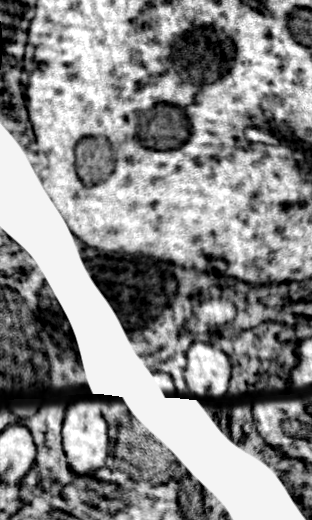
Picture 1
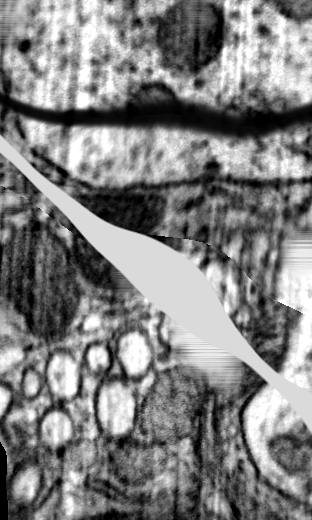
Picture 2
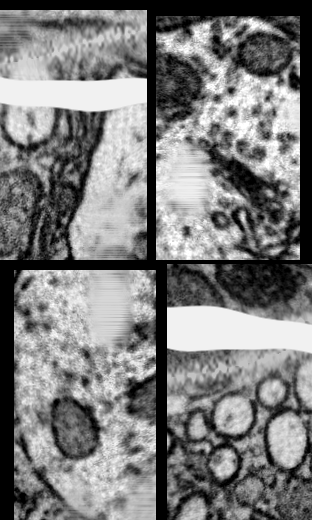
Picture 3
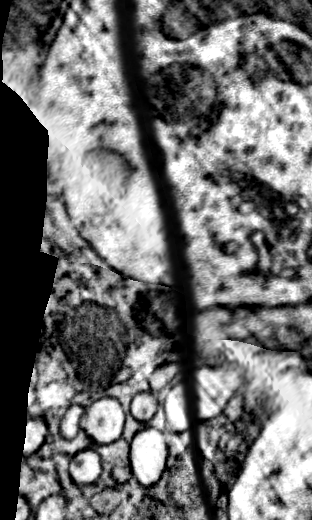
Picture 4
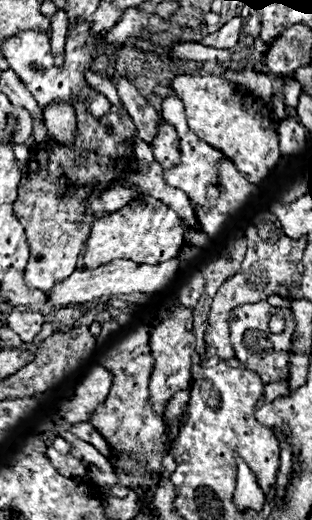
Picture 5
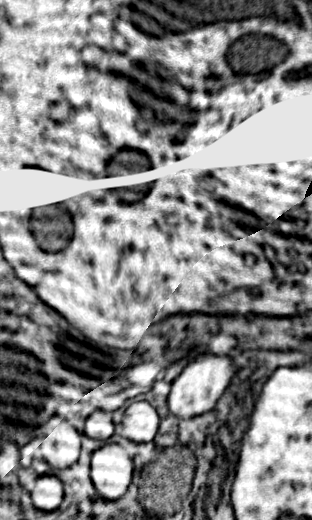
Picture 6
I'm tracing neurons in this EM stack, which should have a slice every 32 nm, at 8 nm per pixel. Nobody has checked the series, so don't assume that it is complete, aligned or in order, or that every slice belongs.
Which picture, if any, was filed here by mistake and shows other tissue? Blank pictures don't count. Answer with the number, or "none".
5

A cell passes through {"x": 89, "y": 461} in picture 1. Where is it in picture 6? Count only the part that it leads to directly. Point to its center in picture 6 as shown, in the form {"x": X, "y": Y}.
{"x": 111, "y": 467}

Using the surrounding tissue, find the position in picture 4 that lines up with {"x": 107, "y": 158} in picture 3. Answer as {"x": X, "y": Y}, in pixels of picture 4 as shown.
{"x": 285, "y": 429}

